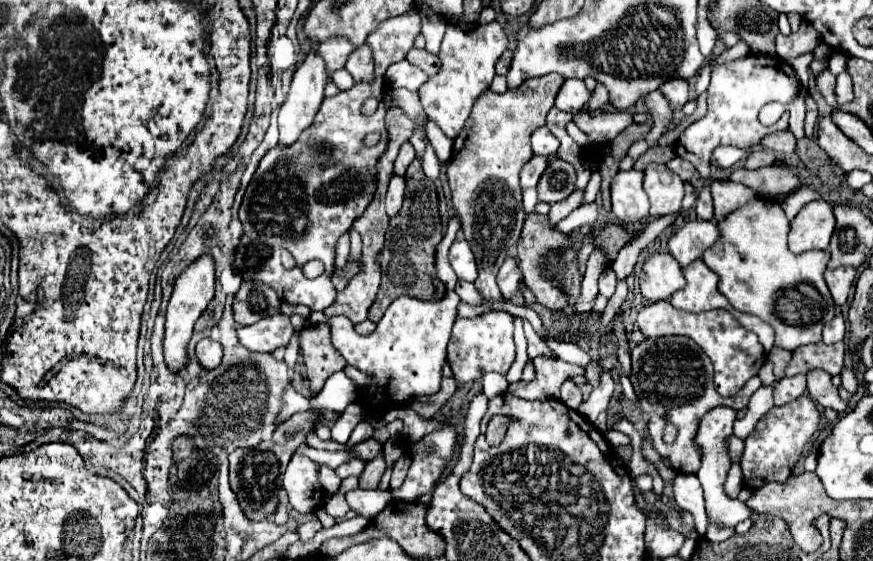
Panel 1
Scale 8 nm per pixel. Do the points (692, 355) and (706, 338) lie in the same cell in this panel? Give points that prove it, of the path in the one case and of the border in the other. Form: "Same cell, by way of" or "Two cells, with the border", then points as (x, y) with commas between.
Two cells, with the border (646, 338), (656, 339), (664, 336), (678, 335), (693, 339), (712, 361), (714, 367), (714, 386), (717, 393), (727, 398)

